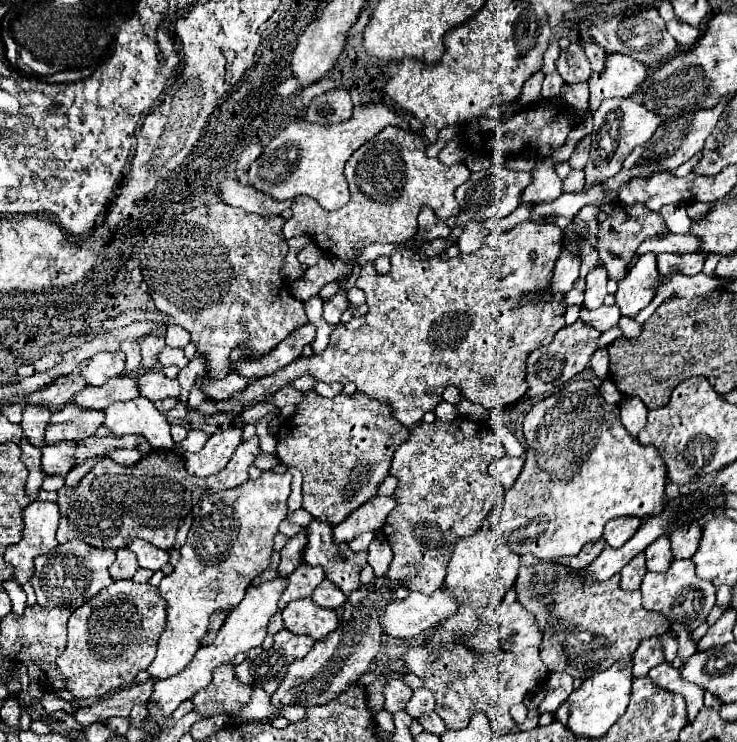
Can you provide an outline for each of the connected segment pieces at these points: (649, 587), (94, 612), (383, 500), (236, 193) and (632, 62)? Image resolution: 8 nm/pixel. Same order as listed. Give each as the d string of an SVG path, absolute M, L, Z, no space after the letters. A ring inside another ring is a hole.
M690 559L672 561L668 571L664 573L646 573L640 591L642 591L642 607L666 615L670 627L676 633L694 631L708 617L710 609L716 603L716 587L710 581L696 577L694 563Z
M114 581L68 619L68 645L56 667L74 699L102 699L112 691L130 687L140 671L154 659L158 635L166 627L166 599L150 583Z
M376 495L374 499L370 499L370 503L364 503L362 507L358 507L358 511L354 511L350 517L346 517L340 525L334 527L336 543L350 541L350 539L358 537L364 531L380 529L386 521L388 511L394 509L394 507L396 507L394 497Z
M226 179L220 185L220 195L224 203L240 207L248 213L256 213L260 217L270 217L270 215L280 215L284 209L290 209L294 205L294 199L290 201L272 201L268 195L262 195L260 191L254 191L254 187L248 187L240 181Z
M612 53L606 59L606 69L602 73L592 73L590 85L590 111L598 109L604 99L610 97L630 97L636 89L644 85L648 71L642 63L630 55Z

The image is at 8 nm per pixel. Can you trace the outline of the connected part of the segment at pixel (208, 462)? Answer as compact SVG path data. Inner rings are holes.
M232 427L222 437L212 437L197 453L184 453L184 462L190 475L208 477L220 472L230 461L234 449L242 441L242 427Z

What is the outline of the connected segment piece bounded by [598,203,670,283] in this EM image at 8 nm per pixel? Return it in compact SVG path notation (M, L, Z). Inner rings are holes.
M618 203L614 213L610 215L610 219L600 223L598 253L600 253L600 259L604 261L604 267L608 269L608 277L612 281L618 283L626 277L626 273L630 271L632 259L636 257L636 249L650 235L670 235L670 231L668 231L668 227L664 225L664 219L658 213L646 211L646 207L638 207L638 205L622 207L622 203Z

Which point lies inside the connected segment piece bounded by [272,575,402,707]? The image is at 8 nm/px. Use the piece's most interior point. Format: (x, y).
(335, 662)

